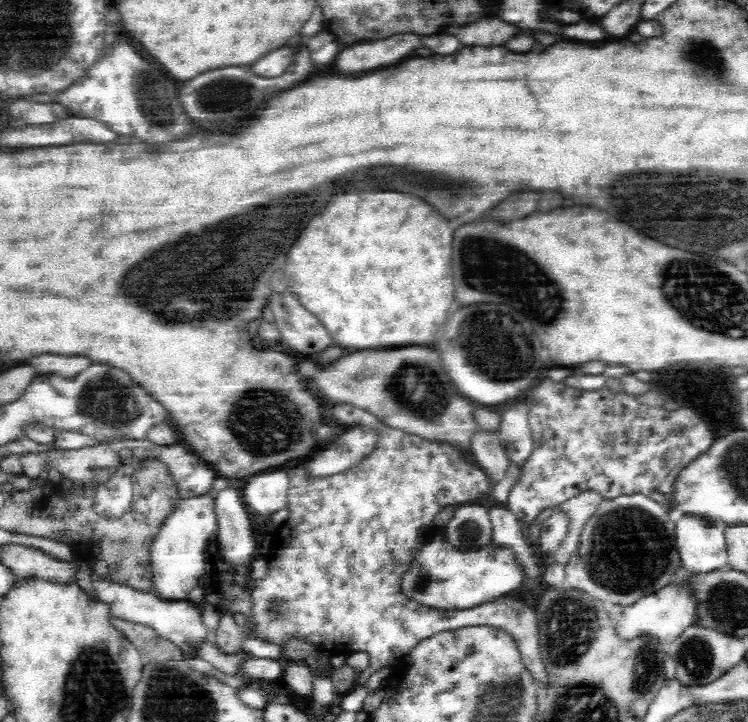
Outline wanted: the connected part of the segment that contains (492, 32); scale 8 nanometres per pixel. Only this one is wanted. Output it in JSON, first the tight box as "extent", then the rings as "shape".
{"extent":[442,16,526,47],"shape":[[[497,16],[481,19],[458,29],[449,29],[442,34],[456,36],[462,47],[468,47],[504,45],[510,38],[514,38],[522,32],[526,31],[501,20]]]}

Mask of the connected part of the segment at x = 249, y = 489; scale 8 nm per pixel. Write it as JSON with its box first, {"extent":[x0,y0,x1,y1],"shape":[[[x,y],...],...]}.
{"extent":[241,472,289,516],"shape":[[[266,472],[252,476],[246,482],[241,499],[254,513],[271,516],[287,506],[288,492],[289,478],[286,472]]]}

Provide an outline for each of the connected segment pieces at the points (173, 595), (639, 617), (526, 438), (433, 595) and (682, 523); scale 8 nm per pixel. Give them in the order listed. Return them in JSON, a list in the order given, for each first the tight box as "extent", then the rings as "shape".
[{"extent":[151,492,217,601],"shape":[[[214,492],[181,499],[173,514],[164,520],[151,549],[153,594],[165,601],[184,601],[186,594],[204,574],[205,554],[212,534],[217,530]]]},{"extent":[614,581,696,644],"shape":[[[672,581],[668,586],[661,588],[654,594],[643,596],[638,602],[631,606],[620,609],[615,616],[614,630],[622,640],[634,640],[640,636],[651,636],[668,644],[674,642],[690,625],[695,623],[696,601],[689,594],[687,586],[676,586]]]},{"extent":[499,404,535,474],"shape":[[[516,404],[510,410],[501,414],[499,424],[500,444],[505,450],[508,460],[516,464],[520,474],[523,473],[524,464],[531,455],[535,441],[529,425],[529,408],[526,404]]]},{"extent":[402,541,523,613],"shape":[[[445,541],[427,542],[413,554],[402,576],[403,595],[422,606],[462,613],[466,608],[494,601],[522,584],[523,568],[513,554],[494,544],[476,551],[460,551]]]},{"extent":[675,513,728,576],"shape":[[[684,513],[675,523],[675,538],[681,560],[680,569],[677,571],[679,576],[686,573],[709,573],[728,567],[727,545],[721,525],[714,524],[699,514]]]}]

